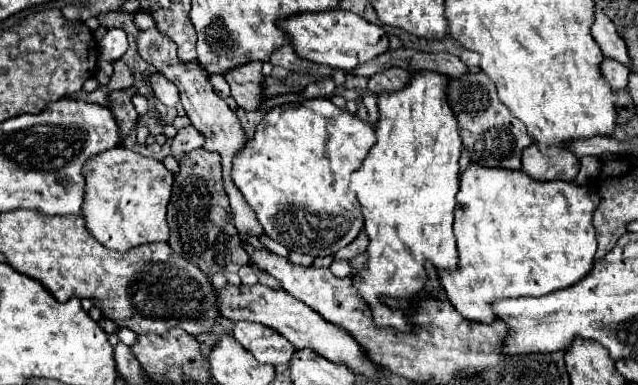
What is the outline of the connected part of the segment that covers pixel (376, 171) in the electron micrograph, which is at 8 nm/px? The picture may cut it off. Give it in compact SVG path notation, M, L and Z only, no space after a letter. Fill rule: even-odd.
M409 71L411 81L399 91L379 93L377 107L379 107L379 121L373 125L377 143L371 147L369 155L365 157L363 165L351 173L349 189L355 191L363 217L365 229L369 235L369 263L367 269L357 271L353 275L355 289L363 295L367 305L373 311L373 321L377 325L389 325L395 329L403 329L409 333L413 327L409 317L397 309L385 307L379 297L395 297L395 299L411 299L415 297L425 281L425 261L431 261L435 269L455 269L457 263L457 247L453 235L453 209L457 205L455 195L459 191L459 155L461 155L461 137L459 137L459 123L447 99L447 75L433 73L433 71Z

